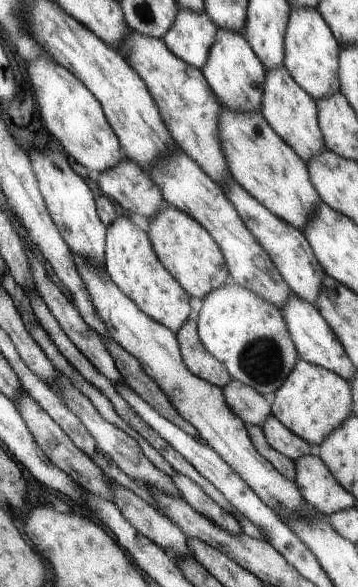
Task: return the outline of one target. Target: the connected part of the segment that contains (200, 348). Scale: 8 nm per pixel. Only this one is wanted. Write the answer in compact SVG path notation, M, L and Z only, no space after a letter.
M190 320L176 332L181 354L188 368L198 377L223 388L232 380L232 374L217 357L206 349L197 329L197 321Z

